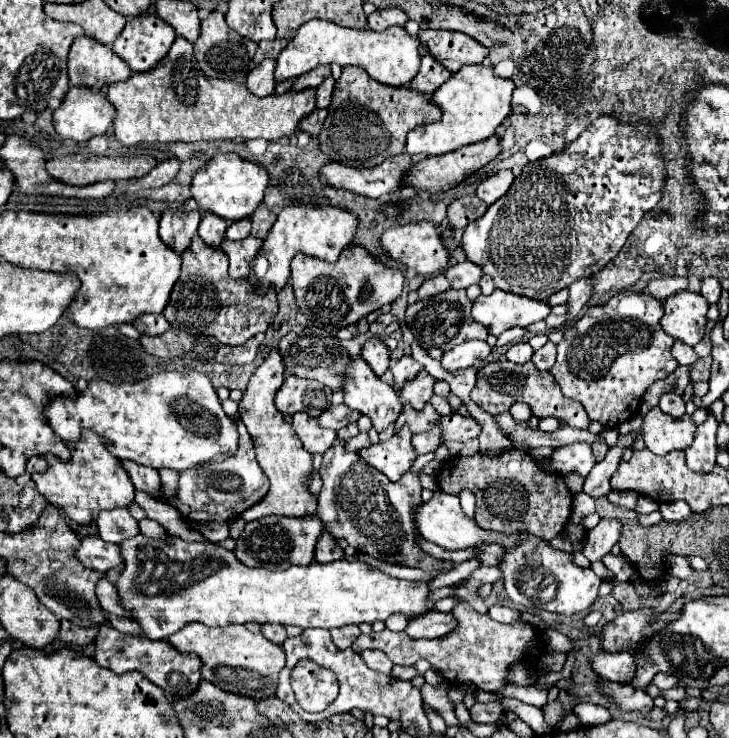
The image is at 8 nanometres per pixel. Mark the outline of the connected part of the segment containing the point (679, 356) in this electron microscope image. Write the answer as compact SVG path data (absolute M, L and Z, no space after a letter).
M674 342L674 346L672 346L672 356L678 360L678 364L694 364L696 360L698 360L698 356L696 356L696 352L690 348L690 346L686 346L684 342Z

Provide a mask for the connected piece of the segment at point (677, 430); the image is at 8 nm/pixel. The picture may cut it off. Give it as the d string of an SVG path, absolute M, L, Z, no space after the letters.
M658 406L650 408L642 418L642 440L654 454L668 454L672 450L686 450L694 440L694 424L688 414L684 418L672 418Z

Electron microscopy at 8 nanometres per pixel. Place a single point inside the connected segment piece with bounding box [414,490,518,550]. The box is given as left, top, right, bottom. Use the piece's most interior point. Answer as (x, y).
(441, 520)

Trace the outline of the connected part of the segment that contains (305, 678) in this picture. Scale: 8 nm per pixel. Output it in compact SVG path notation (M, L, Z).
M300 660L290 672L290 682L306 712L320 712L338 696L338 682L332 680L332 674L322 674L322 668L312 660Z

